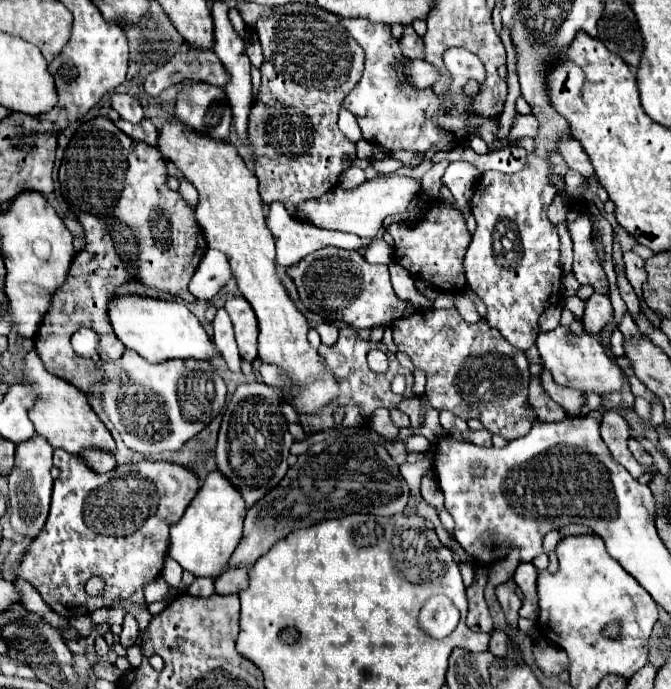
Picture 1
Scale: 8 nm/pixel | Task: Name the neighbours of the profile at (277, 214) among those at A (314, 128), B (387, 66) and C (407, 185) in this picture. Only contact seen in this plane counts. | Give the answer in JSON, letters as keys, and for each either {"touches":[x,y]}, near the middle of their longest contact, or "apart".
{"A":{"touches":[284,208]},"B":"apart","C":{"touches":[331,229]}}

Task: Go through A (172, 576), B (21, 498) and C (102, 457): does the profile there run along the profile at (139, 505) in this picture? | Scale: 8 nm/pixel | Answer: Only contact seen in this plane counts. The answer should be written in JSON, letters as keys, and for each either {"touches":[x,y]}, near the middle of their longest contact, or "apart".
{"A":{"touches":[162,565]},"B":{"touches":[48,511]},"C":{"touches":[94,469]}}

